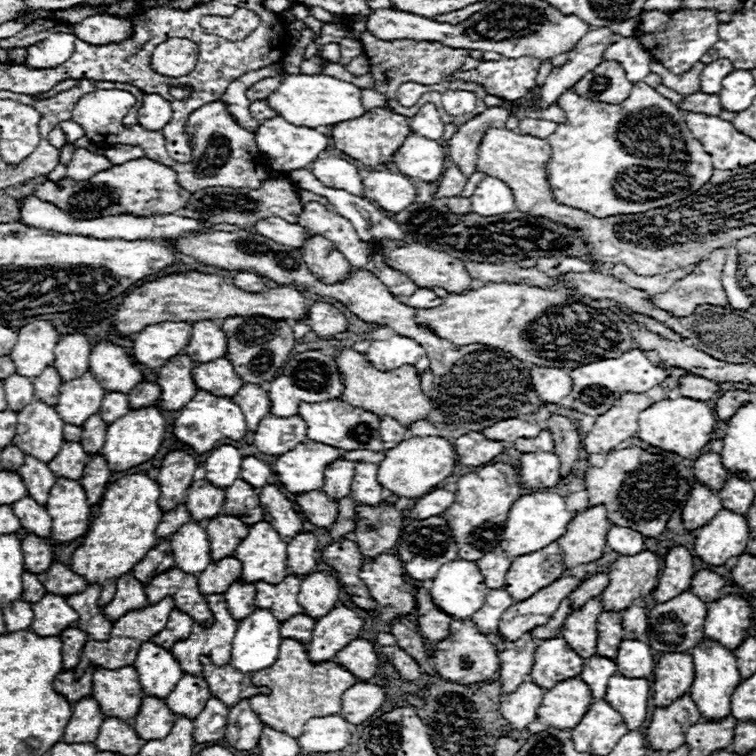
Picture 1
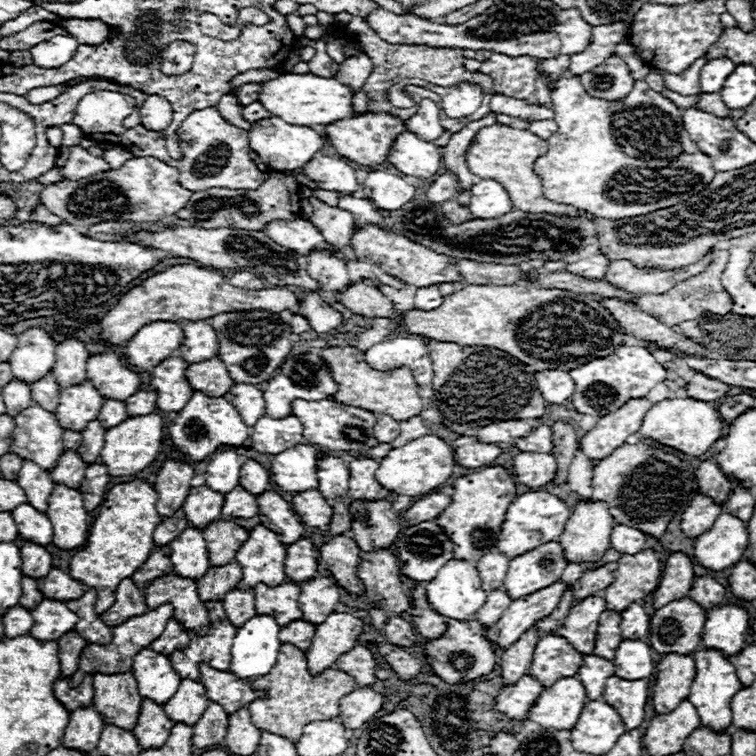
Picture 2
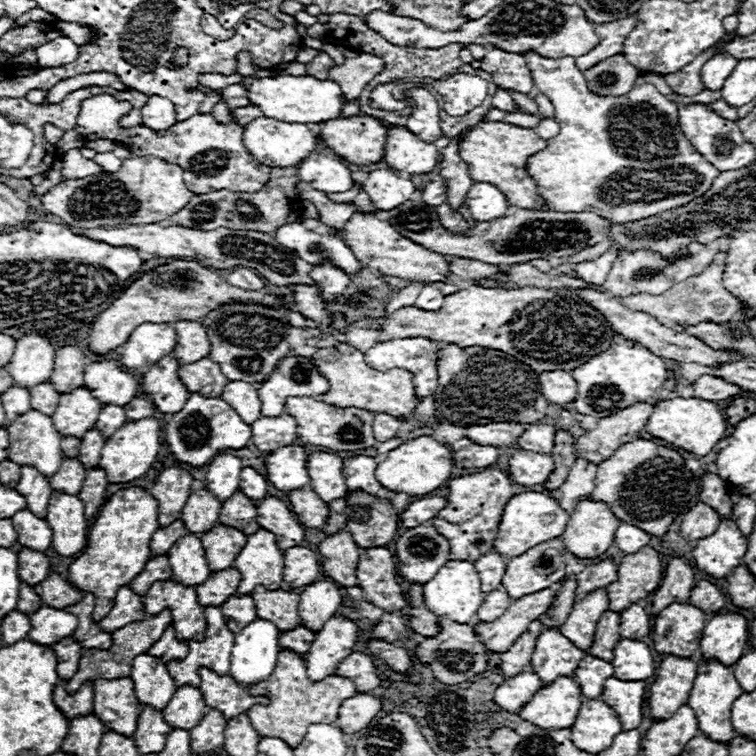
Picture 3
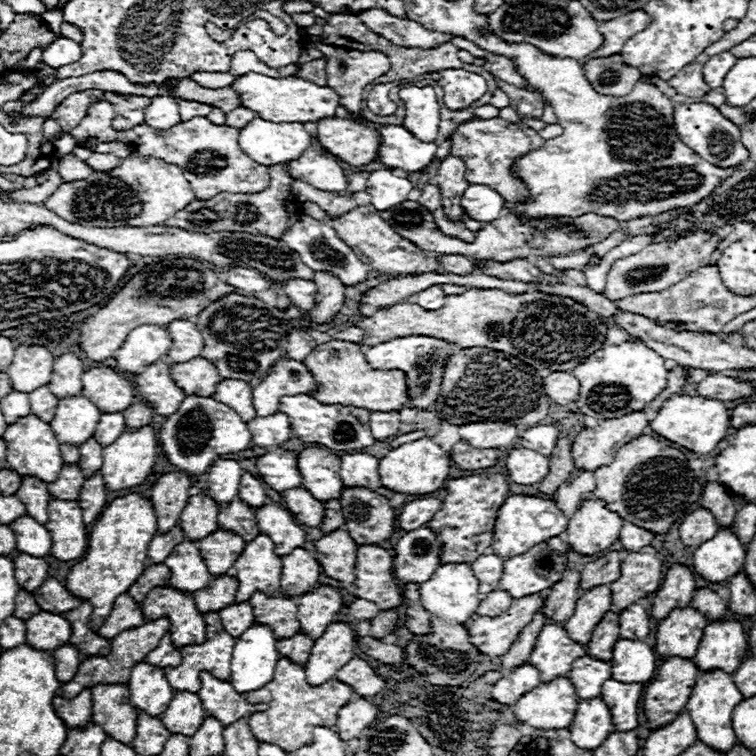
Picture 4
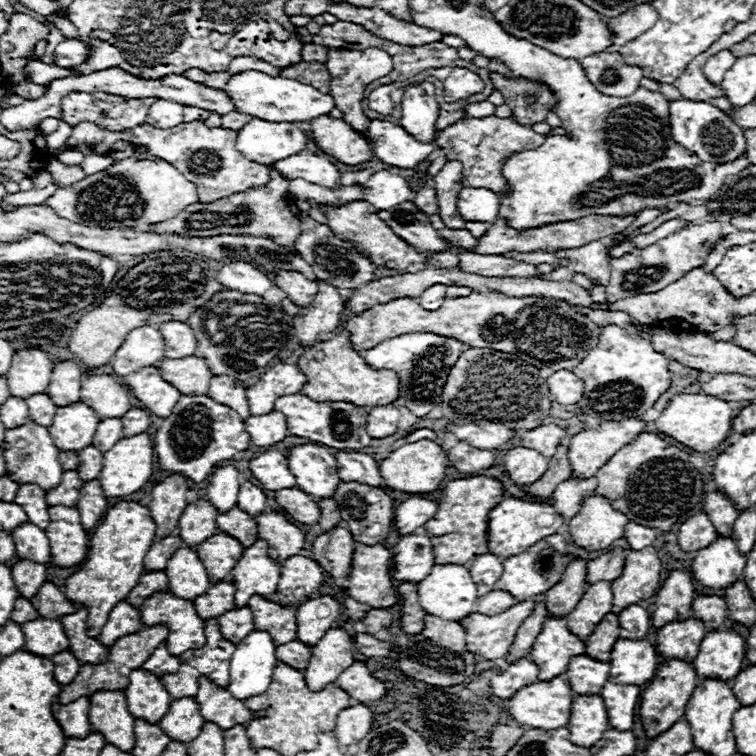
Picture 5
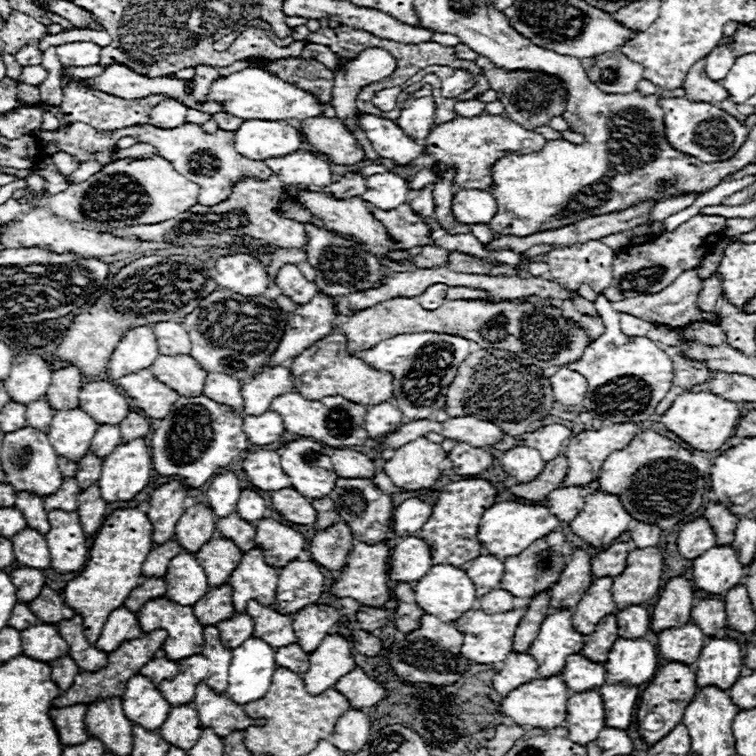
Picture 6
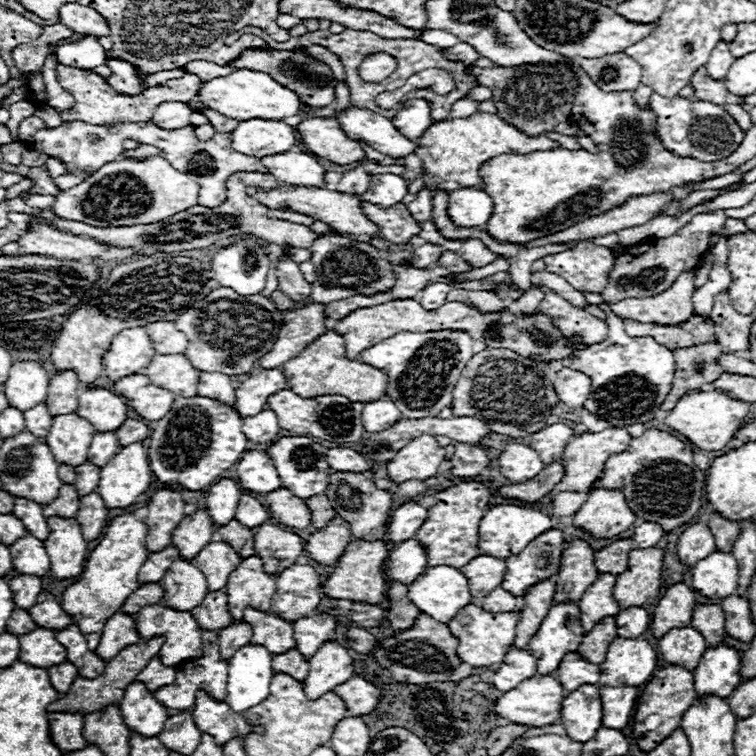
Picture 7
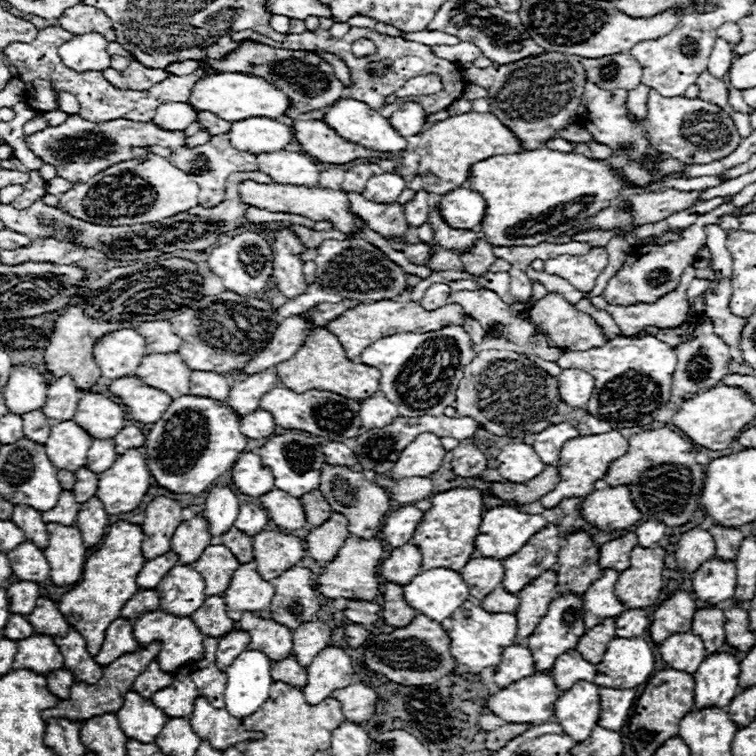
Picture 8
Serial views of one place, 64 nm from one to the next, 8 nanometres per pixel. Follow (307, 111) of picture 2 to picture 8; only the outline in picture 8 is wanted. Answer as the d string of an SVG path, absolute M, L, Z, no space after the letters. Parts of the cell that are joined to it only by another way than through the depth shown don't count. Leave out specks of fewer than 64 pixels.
M222 72L222 74L202 76L196 82L188 104L194 106L198 112L210 110L224 120L238 122L238 120L246 120L246 118L254 118L254 116L280 118L290 108L290 98L260 76L250 76L250 74L242 74L242 72Z

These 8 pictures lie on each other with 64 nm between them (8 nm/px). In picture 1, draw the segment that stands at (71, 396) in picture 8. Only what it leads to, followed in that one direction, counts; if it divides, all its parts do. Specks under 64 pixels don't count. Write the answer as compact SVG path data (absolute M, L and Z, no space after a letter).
M62 334L60 342L56 344L56 360L54 366L62 380L74 380L88 370L88 356L90 356L90 342L84 334Z

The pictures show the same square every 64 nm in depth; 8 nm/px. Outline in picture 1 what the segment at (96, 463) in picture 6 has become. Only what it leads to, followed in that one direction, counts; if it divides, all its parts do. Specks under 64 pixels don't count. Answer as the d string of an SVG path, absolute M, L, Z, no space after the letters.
M94 414L90 416L82 428L84 428L84 434L82 434L82 446L86 448L88 454L96 454L102 444L104 444L104 434L106 434L106 422L102 420L100 414Z

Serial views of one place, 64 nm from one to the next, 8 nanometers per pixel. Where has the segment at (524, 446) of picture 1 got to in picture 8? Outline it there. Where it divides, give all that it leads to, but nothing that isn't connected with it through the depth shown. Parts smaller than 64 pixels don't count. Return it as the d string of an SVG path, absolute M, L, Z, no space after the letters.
M568 422L552 424L546 430L534 434L532 448L538 452L544 464L558 464L562 446L566 444L566 440L572 440L574 436L578 436L578 430Z

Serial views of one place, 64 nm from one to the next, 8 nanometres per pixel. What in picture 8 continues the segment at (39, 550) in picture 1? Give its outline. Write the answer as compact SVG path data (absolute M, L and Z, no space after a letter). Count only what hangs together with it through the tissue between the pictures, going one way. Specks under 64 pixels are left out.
M16 580L8 586L6 594L10 596L10 612L30 614L40 596L40 584L30 580Z

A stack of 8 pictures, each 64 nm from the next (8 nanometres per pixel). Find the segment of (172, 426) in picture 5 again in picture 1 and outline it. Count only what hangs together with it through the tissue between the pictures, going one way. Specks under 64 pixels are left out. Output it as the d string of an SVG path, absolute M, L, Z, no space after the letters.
M206 390L198 392L198 396L194 396L194 400L190 400L190 404L186 404L186 408L182 408L180 416L174 420L174 436L198 454L210 452L222 438L240 440L246 434L246 430L248 428L240 406L234 404L232 398L214 396Z

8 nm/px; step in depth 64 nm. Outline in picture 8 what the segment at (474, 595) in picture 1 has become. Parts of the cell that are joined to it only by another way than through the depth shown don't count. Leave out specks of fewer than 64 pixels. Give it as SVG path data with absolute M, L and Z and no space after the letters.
M432 568L420 572L404 586L404 598L420 614L442 622L470 598L470 592L460 572L450 568Z

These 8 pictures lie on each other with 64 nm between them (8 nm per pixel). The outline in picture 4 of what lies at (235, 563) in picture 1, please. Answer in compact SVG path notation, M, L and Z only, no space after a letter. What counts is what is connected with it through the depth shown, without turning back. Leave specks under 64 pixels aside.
M222 574L222 576L214 576L206 588L194 592L194 600L200 612L210 612L210 610L218 612L234 602L236 590L238 590L238 578L230 574Z

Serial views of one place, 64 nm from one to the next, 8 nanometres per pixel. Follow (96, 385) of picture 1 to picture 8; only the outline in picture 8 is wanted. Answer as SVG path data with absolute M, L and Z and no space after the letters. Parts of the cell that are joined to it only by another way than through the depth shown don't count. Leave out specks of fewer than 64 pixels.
M74 420L56 422L46 440L46 452L54 460L56 468L66 468L76 472L86 466L86 452L92 444L92 436Z

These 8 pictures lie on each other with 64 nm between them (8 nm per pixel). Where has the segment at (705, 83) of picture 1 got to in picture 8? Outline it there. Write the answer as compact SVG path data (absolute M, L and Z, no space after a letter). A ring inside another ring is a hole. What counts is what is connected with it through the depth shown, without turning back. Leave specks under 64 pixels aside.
M718 38L712 52L710 52L710 58L708 58L708 72L714 78L724 78L728 74L728 70L730 70L732 60L734 60L734 54L730 50L730 44L726 40ZM726 64L728 64L728 70L726 70Z

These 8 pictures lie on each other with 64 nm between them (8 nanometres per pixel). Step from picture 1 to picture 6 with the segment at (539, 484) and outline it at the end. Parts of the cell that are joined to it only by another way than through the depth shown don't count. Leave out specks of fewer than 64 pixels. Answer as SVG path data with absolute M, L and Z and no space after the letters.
M514 446L506 450L500 458L500 464L504 472L510 474L518 484L522 480L534 480L534 476L538 476L538 472L542 472L546 466L540 452L528 446Z

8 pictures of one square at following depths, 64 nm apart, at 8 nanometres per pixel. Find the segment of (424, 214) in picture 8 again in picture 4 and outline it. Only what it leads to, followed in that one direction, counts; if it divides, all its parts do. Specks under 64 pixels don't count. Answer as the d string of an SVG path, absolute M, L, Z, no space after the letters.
M426 184L424 188L422 188L422 196L420 196L420 200L418 200L422 206L426 206L426 208L430 208L430 210L436 210L438 208L438 204L442 202L442 196L440 196L440 188L436 186L436 184Z

